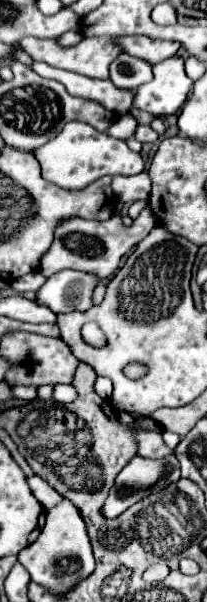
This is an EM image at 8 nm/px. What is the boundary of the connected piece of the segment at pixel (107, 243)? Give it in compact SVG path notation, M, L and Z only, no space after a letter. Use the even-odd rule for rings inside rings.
M145 205L145 209L133 221L131 227L123 227L119 215L113 215L109 221L85 221L81 217L65 219L55 227L55 239L49 251L45 251L45 255L41 257L39 271L43 277L51 277L53 273L63 269L77 269L77 271L89 271L101 279L107 279L117 271L119 267L117 261L121 261L121 257L131 247L135 247L143 237L147 237L149 231L155 227L155 223L157 219L153 219L153 211L149 211L149 205Z

